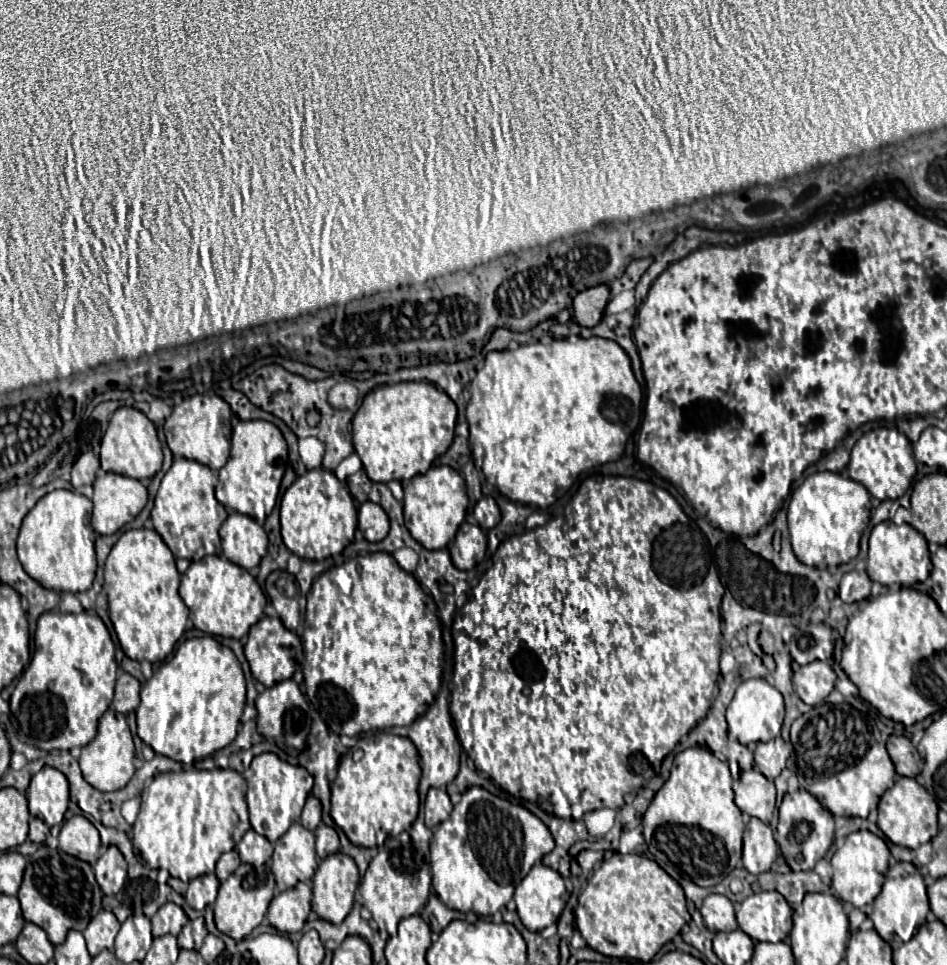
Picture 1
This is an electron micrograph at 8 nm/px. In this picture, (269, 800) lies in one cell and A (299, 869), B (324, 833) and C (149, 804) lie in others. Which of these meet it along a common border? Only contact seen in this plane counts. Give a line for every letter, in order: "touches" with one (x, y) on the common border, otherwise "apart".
A: touches (286, 831)
B: apart
C: touches (246, 804)

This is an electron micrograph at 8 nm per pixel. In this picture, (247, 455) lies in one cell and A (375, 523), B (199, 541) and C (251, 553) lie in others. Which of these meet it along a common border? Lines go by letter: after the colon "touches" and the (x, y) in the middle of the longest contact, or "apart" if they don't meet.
A: apart
B: touches (215, 495)
C: touches (247, 515)

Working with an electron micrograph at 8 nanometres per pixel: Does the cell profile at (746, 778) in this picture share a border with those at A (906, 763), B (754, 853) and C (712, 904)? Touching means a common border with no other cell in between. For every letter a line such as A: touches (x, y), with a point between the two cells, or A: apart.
A: apart
B: touches (758, 818)
C: apart

